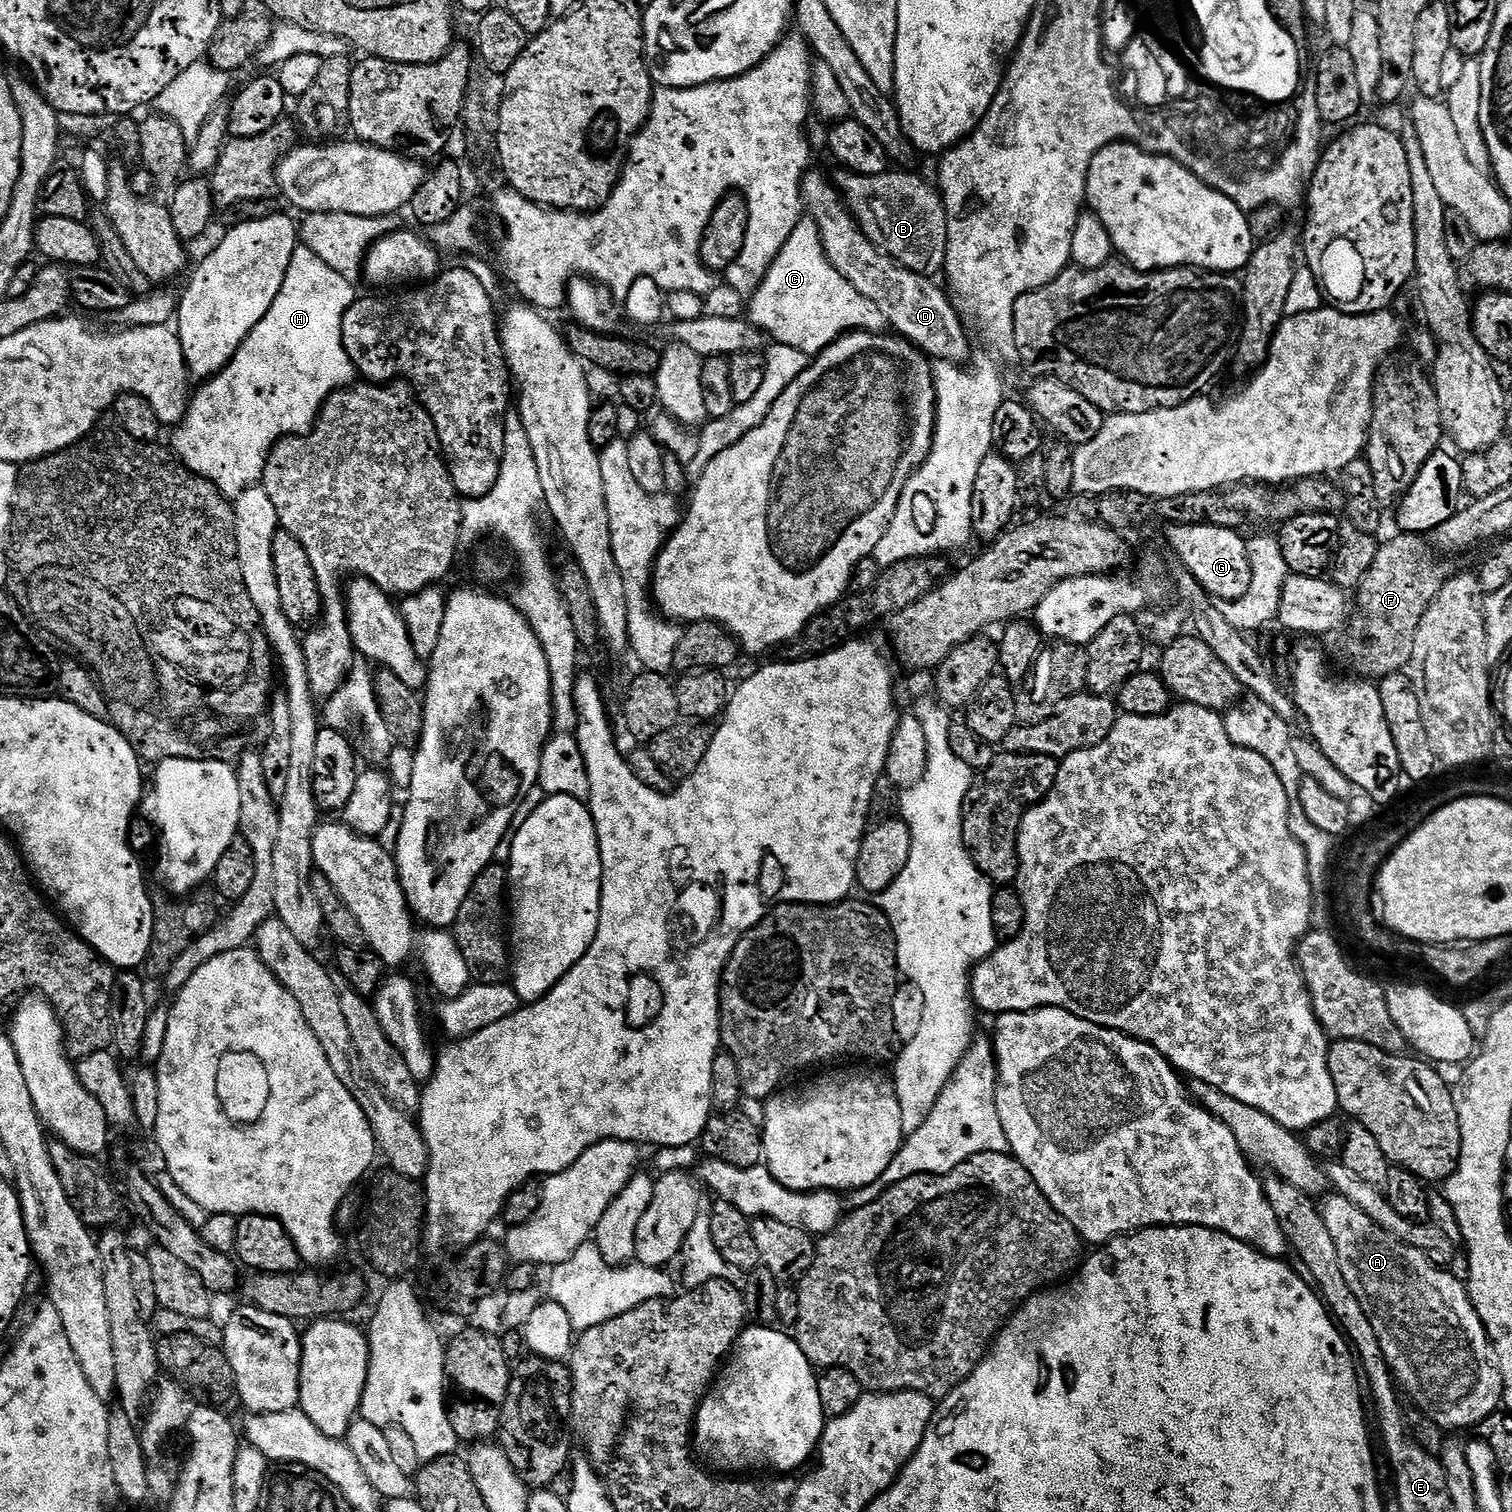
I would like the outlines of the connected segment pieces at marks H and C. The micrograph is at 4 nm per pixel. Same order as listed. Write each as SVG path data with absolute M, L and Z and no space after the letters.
M297 246L290 270L282 282L278 298L268 313L244 339L234 358L218 375L199 385L200 393L190 400L188 414L175 429L171 451L192 472L206 478L223 496L235 498L264 478L264 467L272 448L285 436L299 436L311 429L324 403L340 389L349 387L358 373L342 342L342 322L346 310L358 298L354 284L332 270L310 249Z
M805 214L801 216L798 226L794 226L794 234L786 238L786 246L774 258L762 286L758 286L756 293L746 304L746 316L751 323L764 331L765 337L771 338L775 343L794 346L794 350L802 350L809 358L819 356L820 351L831 346L837 338L849 332L879 332L888 328L886 318L870 298L858 294L838 270L826 258L822 247L822 234L818 230L818 222Z

